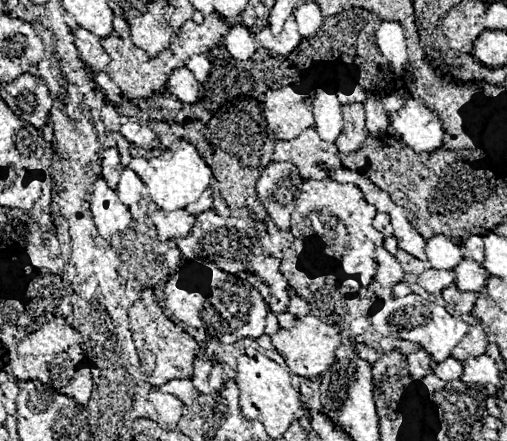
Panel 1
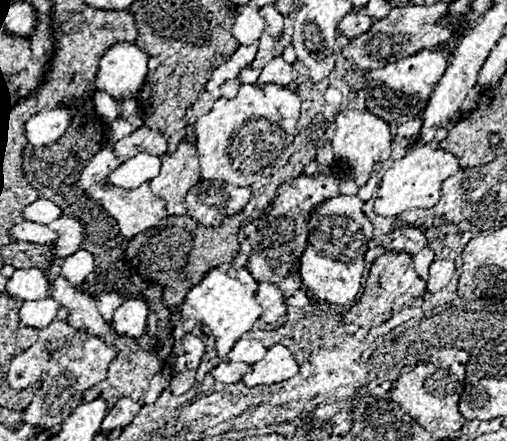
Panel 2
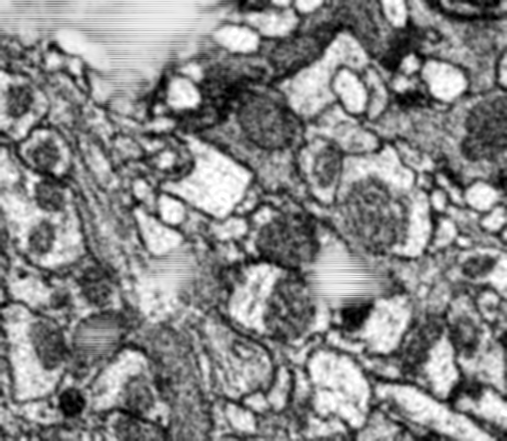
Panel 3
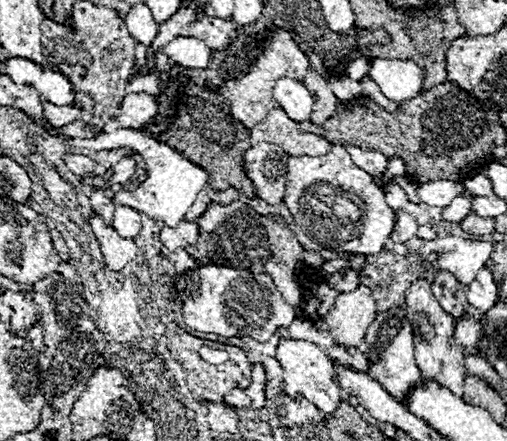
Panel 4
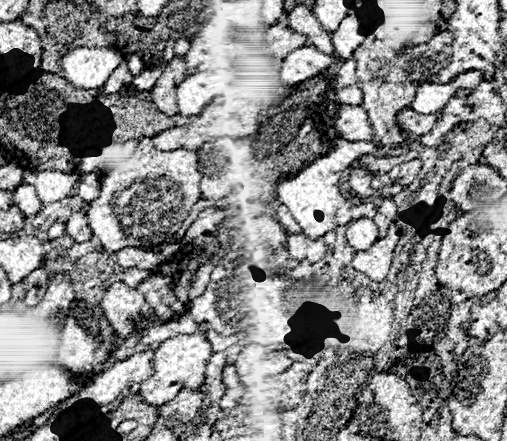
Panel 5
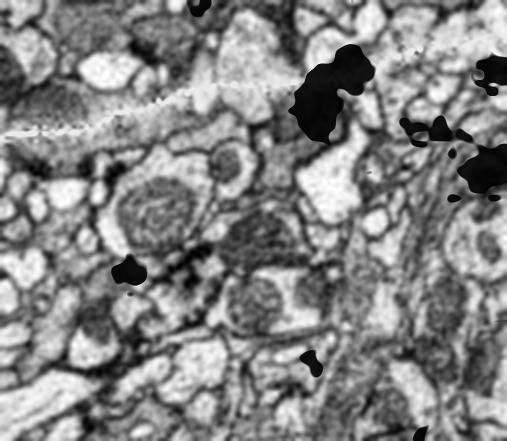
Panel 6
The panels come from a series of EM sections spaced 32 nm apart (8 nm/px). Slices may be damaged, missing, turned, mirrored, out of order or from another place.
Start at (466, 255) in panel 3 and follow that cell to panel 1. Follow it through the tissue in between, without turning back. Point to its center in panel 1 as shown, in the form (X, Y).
(412, 318)

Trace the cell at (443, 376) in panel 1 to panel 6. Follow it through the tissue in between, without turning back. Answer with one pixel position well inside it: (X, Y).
(4, 302)

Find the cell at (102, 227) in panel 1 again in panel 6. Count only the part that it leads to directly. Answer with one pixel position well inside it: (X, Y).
(387, 250)

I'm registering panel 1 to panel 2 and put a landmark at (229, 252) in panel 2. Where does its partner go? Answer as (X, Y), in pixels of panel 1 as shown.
(229, 192)

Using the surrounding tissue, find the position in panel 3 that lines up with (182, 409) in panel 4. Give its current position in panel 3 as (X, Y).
(198, 397)

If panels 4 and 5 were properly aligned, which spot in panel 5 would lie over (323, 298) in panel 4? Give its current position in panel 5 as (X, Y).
(159, 293)

